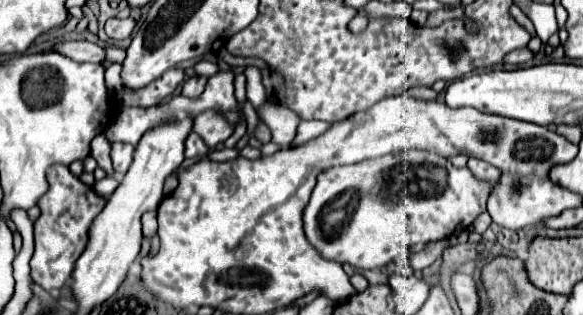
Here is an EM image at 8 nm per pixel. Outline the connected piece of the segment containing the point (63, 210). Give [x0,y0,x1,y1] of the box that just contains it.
[31,165,107,291]

